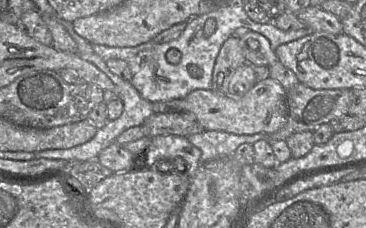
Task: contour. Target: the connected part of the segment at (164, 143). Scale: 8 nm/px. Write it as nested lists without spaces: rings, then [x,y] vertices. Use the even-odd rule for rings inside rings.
[[[176,135],[152,137],[146,152],[150,168],[154,165],[157,167],[158,162],[171,162],[163,167],[186,173],[190,181],[200,167],[201,151],[187,137]]]

